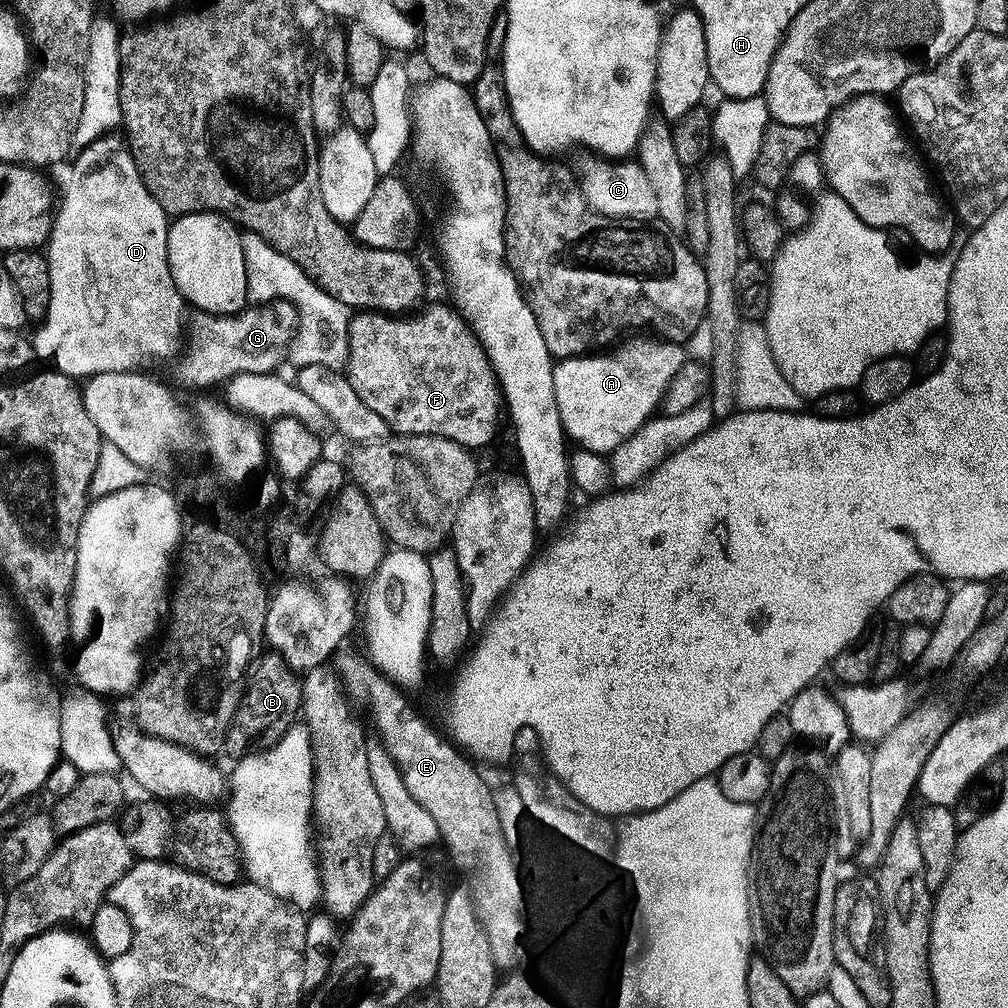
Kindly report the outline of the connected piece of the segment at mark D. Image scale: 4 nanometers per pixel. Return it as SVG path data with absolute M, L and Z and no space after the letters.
M107 136L97 140L79 153L80 158L72 168L72 176L66 182L64 196L62 192L61 204L53 221L52 236L46 245L46 259L50 266L51 302L43 323L37 327L39 330L34 338L32 337L32 345L38 360L46 364L50 362L49 365L55 371L75 380L89 380L108 373L143 371L156 362L172 359L179 350L181 353L184 344L181 336L183 332L185 335L188 322L188 303L177 288L169 262L171 219L159 205L158 200L147 190L131 152L124 149L121 141L119 143L114 138Z

